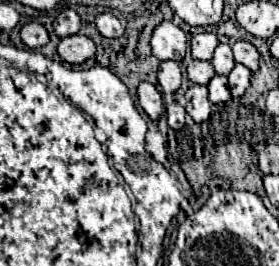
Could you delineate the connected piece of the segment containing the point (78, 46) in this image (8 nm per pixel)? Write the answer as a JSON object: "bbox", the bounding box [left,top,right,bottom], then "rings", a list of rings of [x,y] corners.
{"bbox":[57,34,95,64],"rings":[[[83,34],[67,36],[67,38],[61,38],[61,42],[57,46],[57,54],[67,64],[83,64],[85,60],[95,56],[95,44],[91,38],[83,36]]]}

